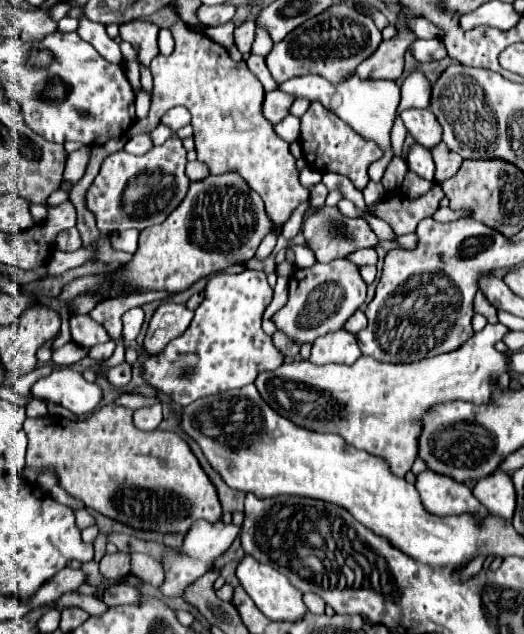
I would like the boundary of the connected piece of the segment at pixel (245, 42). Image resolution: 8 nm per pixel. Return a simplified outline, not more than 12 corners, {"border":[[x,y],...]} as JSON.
{"border":[[244,21],[234,31],[234,43],[242,55],[250,53],[254,21]]}

